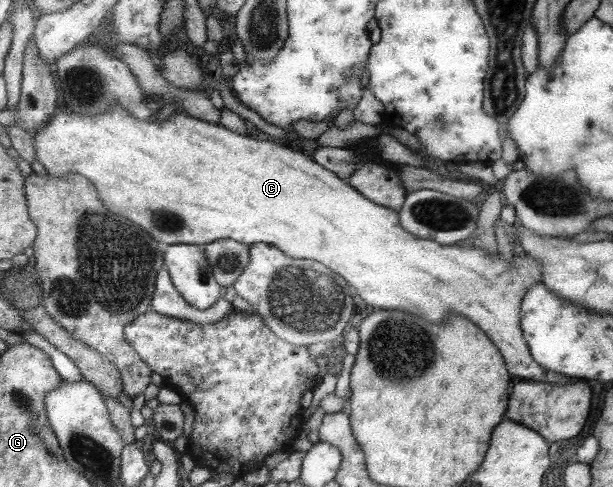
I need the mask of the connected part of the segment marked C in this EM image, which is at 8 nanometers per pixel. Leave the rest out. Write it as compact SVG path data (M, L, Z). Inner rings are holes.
M60 103L56 105L53 116L49 118L49 122L45 122L39 130L35 130L32 134L35 155L37 161L43 165L46 173L52 178L61 178L67 174L75 173L83 176L99 193L102 203L114 213L126 216L135 225L143 227L143 231L149 234L151 239L155 239L157 243L167 245L179 244L195 244L203 246L218 239L232 239L237 243L247 244L267 243L273 247L277 247L279 251L293 256L295 259L315 259L317 263L323 263L325 267L331 267L337 275L342 276L351 287L355 287L356 295L359 295L367 305L377 307L377 309L401 309L407 313L415 313L421 315L425 321L429 323L441 323L441 319L449 313L459 313L467 319L471 319L471 323L479 325L487 335L491 335L491 339L495 339L495 347L499 347L499 351L503 351L503 359L508 361L511 375L515 375L517 381L539 382L549 384L567 384L570 381L579 381L579 379L569 379L557 372L548 371L534 363L530 349L523 339L520 308L523 297L526 297L527 290L537 282L543 281L543 265L539 261L533 259L529 253L524 251L523 256L517 256L512 253L511 259L507 263L503 263L503 259L499 257L499 251L494 255L487 255L487 252L477 247L463 247L457 245L439 245L431 239L419 239L411 233L407 233L401 225L399 225L398 212L391 208L381 207L372 200L368 200L366 196L351 185L343 185L343 181L339 181L339 177L332 171L323 169L322 164L311 161L311 157L303 157L301 153L287 149L287 145L275 145L275 142L265 140L255 140L249 136L240 135L230 131L219 124L207 123L206 120L195 119L194 116L184 114L177 109L163 109L158 107L158 112L151 120L138 120L131 115L126 108L114 105L109 107L102 113L92 116L82 116L74 112L67 111L61 107Z

